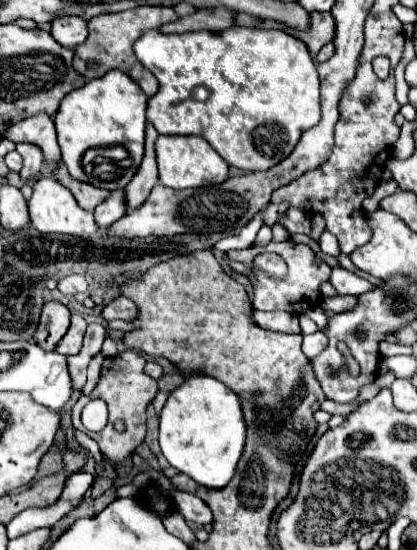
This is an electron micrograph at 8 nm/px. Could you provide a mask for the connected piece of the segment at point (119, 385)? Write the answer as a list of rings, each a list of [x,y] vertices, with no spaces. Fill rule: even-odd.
[[[123,351],[115,357],[107,357],[103,361],[103,369],[101,369],[101,377],[99,377],[97,387],[91,391],[89,397],[79,397],[79,401],[73,407],[73,427],[77,427],[79,431],[83,431],[91,439],[95,439],[101,455],[105,459],[113,461],[113,463],[121,463],[127,457],[131,457],[135,453],[135,449],[145,439],[145,431],[147,431],[147,427],[145,427],[145,407],[153,401],[153,397],[157,393],[157,381],[153,377],[145,375],[143,367],[145,367],[145,357],[141,353],[135,353],[135,351]],[[95,397],[103,399],[109,405],[109,423],[99,433],[87,431],[85,425],[81,423],[81,409]],[[117,419],[121,419],[125,423],[125,431],[121,431],[121,433],[113,427],[113,423]]]

